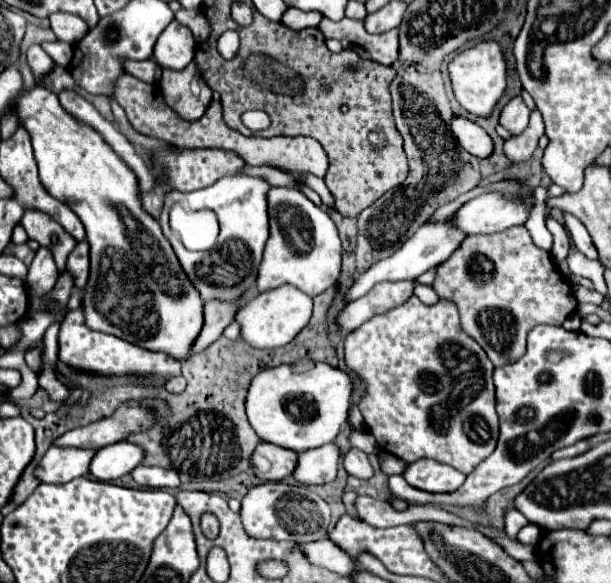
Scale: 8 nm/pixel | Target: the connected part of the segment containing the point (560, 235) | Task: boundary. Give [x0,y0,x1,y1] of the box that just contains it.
[547,219,571,265]

